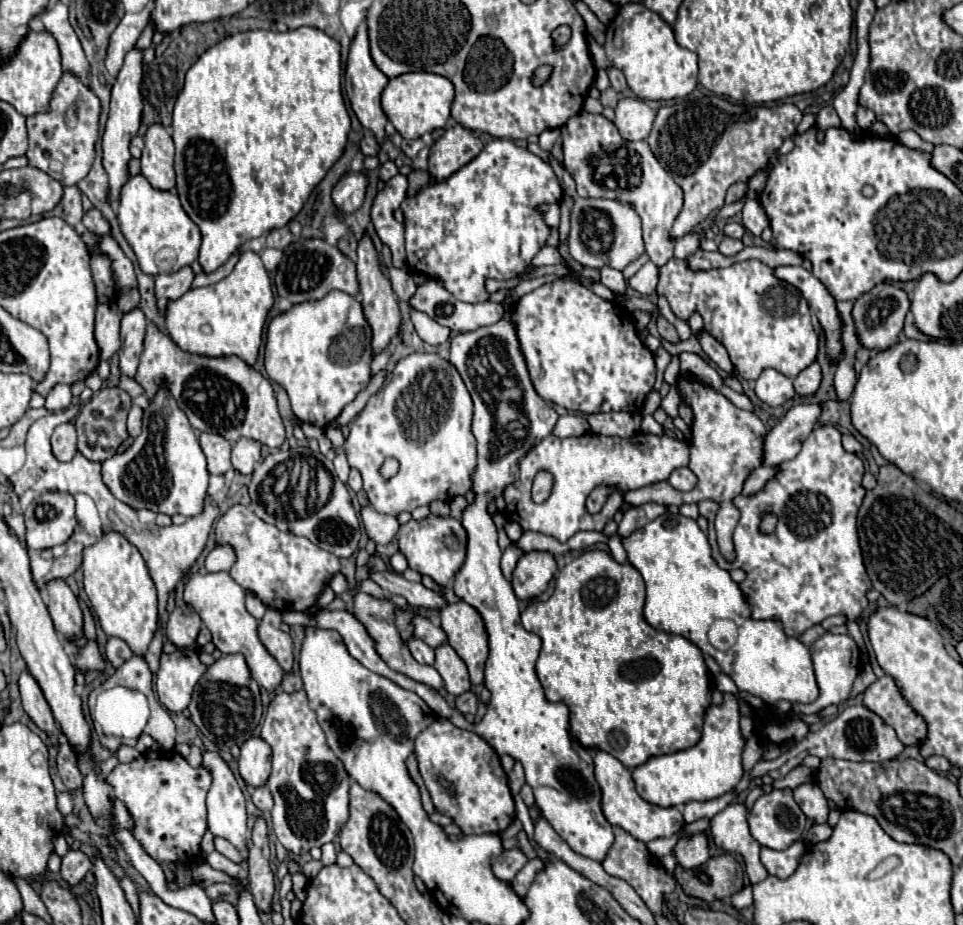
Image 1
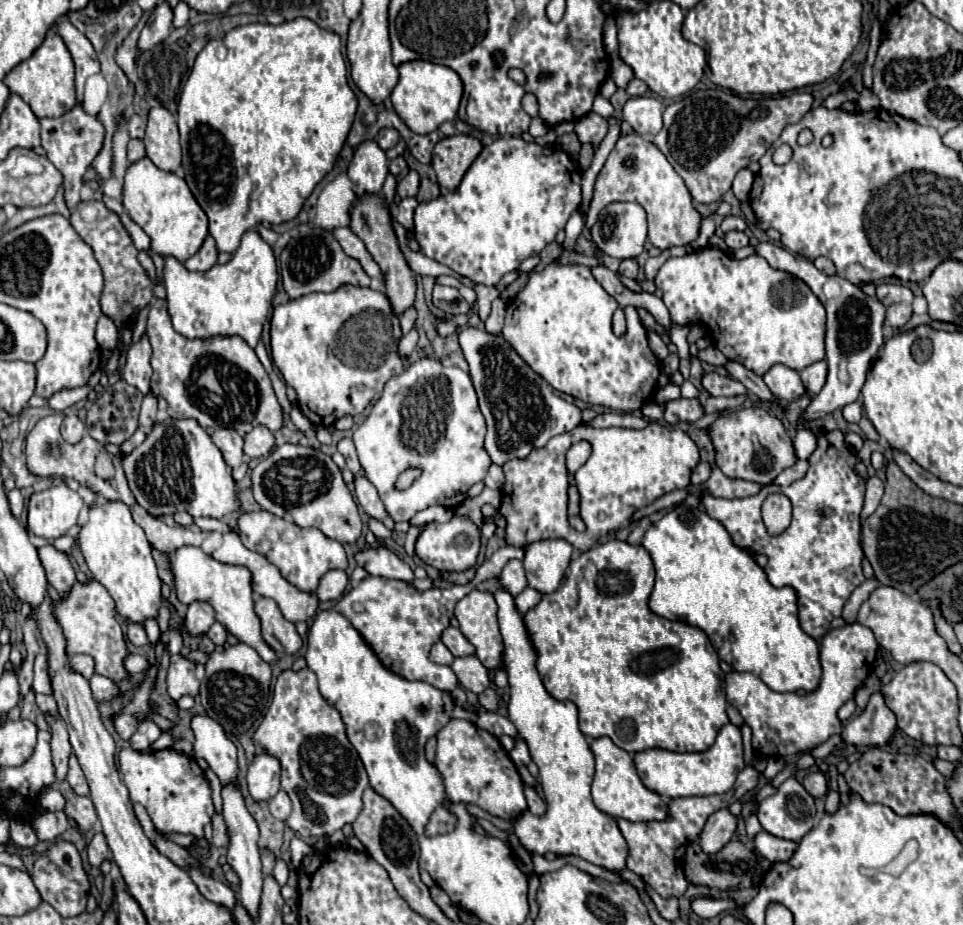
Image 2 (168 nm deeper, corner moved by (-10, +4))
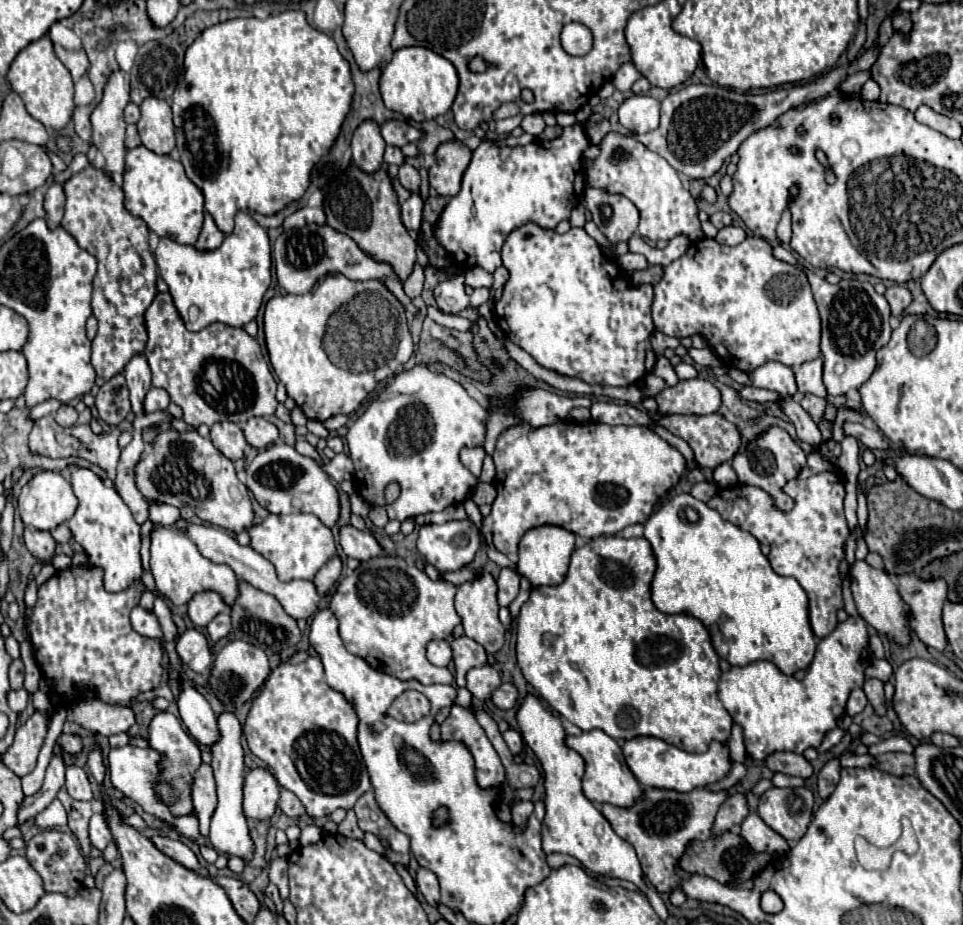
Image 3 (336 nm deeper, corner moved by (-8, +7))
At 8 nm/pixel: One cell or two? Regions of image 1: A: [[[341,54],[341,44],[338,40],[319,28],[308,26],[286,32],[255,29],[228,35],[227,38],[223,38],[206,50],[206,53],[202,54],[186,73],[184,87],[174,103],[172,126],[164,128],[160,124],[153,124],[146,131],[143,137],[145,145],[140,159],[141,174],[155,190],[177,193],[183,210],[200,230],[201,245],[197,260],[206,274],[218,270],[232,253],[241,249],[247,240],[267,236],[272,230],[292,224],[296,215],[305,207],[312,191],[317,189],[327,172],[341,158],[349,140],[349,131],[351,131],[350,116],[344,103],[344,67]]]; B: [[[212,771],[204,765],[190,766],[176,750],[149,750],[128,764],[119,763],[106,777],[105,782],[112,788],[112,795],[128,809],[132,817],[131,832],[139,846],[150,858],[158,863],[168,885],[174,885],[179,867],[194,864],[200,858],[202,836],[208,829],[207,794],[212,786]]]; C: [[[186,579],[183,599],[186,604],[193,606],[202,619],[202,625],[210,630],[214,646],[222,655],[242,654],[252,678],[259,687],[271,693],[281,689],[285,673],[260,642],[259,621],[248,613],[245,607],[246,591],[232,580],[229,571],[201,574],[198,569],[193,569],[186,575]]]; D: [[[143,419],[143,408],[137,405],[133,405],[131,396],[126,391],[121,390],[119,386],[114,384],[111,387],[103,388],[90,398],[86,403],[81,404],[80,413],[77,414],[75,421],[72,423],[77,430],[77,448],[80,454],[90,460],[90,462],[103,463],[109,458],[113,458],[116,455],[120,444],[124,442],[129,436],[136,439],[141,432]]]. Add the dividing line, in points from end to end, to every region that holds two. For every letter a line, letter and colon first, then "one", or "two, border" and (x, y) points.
A: two, border (170, 128), (174, 145), (175, 190)
B: one
C: one
D: two, border (132, 404), (126, 417), (126, 430), (129, 435)

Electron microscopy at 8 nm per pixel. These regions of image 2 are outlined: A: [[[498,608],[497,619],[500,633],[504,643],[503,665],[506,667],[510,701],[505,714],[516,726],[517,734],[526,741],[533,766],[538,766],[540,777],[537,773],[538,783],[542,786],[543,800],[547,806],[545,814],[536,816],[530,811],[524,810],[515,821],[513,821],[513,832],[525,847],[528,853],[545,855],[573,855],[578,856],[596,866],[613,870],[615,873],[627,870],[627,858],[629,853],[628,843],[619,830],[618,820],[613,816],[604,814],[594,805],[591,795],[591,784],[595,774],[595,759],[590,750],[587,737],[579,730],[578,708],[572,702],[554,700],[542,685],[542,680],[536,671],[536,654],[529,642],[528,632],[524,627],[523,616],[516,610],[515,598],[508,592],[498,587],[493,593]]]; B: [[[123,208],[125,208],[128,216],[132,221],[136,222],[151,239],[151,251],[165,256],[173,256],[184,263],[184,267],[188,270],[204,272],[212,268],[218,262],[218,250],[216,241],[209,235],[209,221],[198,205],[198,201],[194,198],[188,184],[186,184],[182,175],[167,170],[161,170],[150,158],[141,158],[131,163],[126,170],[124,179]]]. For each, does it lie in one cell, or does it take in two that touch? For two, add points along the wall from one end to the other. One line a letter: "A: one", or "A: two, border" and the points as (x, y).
A: one
B: two, border (208, 234), (197, 250), (183, 262)

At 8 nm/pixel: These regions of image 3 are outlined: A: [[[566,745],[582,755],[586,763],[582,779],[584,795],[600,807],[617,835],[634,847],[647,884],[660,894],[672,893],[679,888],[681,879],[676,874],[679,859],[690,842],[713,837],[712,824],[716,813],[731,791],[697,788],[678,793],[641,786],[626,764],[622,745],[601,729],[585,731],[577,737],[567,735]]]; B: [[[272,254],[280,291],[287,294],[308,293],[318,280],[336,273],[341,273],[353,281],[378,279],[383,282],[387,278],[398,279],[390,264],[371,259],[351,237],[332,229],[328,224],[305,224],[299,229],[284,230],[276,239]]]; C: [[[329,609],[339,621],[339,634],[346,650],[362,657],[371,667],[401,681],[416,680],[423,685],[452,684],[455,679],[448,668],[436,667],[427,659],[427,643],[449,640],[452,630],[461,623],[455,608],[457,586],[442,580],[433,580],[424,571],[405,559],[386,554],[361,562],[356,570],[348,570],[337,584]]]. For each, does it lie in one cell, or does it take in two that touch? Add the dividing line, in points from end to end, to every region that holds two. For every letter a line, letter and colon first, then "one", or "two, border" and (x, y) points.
A: two, border (641, 786), (641, 794), (635, 803), (627, 808), (609, 803), (604, 803), (600, 807)
B: one
C: one

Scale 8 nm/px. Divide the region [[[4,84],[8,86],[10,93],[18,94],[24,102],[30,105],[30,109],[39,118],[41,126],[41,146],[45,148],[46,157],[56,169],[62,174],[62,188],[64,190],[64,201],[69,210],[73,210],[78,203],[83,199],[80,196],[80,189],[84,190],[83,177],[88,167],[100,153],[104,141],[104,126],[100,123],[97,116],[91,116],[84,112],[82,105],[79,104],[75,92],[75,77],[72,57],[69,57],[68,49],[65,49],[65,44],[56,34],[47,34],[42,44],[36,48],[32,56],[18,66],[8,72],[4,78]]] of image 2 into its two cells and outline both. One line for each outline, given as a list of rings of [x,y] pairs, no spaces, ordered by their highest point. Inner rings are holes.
[[[57,33],[47,34],[30,58],[20,62],[11,72],[8,72],[4,84],[8,86],[10,93],[18,94],[30,105],[30,109],[39,119],[60,118],[79,104],[75,92],[73,60],[69,57],[68,49],[65,49],[65,44]]]
[[[81,104],[60,116],[60,118],[41,118],[41,146],[45,148],[46,157],[62,174],[64,201],[69,210],[73,210],[83,199],[80,189],[84,190],[83,177],[88,167],[100,153],[104,141],[104,126],[97,116],[84,112]]]

